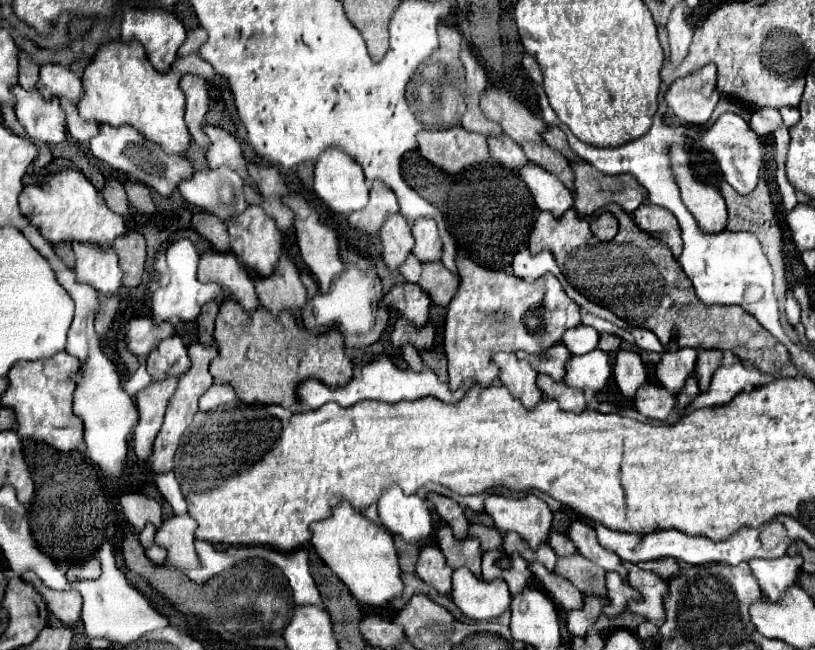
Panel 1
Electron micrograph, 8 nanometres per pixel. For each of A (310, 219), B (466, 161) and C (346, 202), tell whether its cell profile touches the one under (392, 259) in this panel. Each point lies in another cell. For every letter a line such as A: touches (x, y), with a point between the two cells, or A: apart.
A: apart
B: apart
C: apart

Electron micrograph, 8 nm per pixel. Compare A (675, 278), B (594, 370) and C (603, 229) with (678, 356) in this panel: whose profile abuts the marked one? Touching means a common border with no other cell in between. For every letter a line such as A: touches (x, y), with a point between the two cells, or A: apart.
A: touches (690, 347)
B: apart
C: apart

